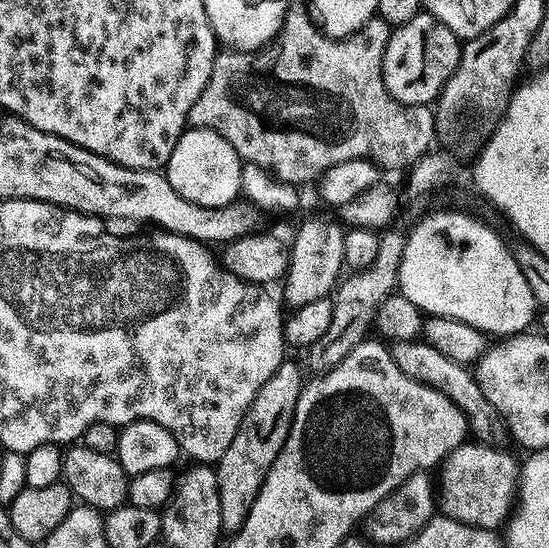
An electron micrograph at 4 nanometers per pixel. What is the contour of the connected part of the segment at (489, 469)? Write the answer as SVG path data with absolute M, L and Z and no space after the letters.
M463 443L441 462L440 512L476 529L497 531L506 524L515 505L519 484L519 461L506 450L480 443Z

